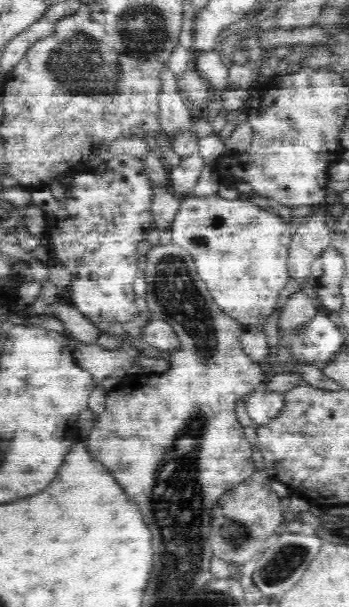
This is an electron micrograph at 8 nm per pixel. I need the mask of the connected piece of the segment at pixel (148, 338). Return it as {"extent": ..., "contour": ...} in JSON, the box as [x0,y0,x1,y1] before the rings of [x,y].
{"extent":[141,316,182,354],"contour":[[[155,316],[143,327],[141,339],[144,344],[148,344],[165,354],[182,349],[182,341],[180,341],[178,333],[175,333],[175,329],[171,328],[167,321]]]}

